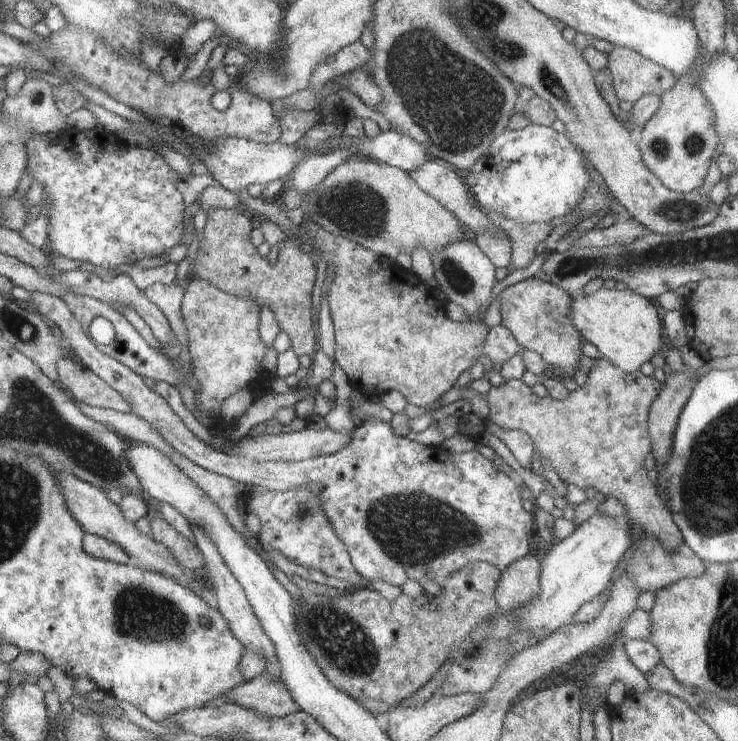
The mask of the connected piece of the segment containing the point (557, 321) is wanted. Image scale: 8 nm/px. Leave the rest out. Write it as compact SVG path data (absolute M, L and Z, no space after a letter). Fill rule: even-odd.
M538 276L529 278L522 282L506 288L500 293L500 316L502 325L510 330L514 339L522 349L538 354L547 364L558 367L566 377L573 377L580 370L578 360L582 358L582 346L584 344L582 334L576 330L576 326L570 320L570 298L571 294L558 288L550 282L539 280Z

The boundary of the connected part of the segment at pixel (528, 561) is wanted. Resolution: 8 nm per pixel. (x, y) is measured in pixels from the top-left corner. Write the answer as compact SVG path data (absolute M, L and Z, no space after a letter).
M537 552L524 556L506 570L502 570L496 601L504 612L512 612L518 604L528 604L534 596L540 594L540 558Z

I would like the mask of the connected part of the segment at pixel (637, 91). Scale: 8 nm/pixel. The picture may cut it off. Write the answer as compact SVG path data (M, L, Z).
M613 47L607 54L607 68L612 72L618 101L634 104L644 94L661 96L674 88L677 80L676 76L672 76L672 72L628 48Z

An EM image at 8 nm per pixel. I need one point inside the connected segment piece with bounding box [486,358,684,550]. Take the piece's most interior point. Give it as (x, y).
(598, 436)

